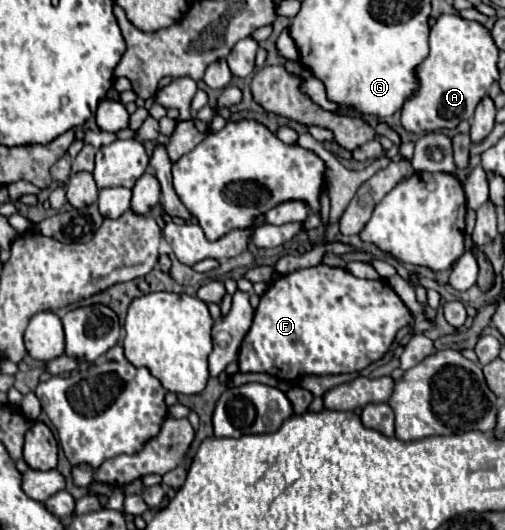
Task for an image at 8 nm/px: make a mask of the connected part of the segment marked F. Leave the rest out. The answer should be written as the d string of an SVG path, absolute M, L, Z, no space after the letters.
M315 265L281 275L271 283L259 301L253 325L239 349L241 373L269 373L279 381L293 381L307 375L359 373L379 361L395 343L397 333L411 325L411 311L387 281L359 279L347 269Z

